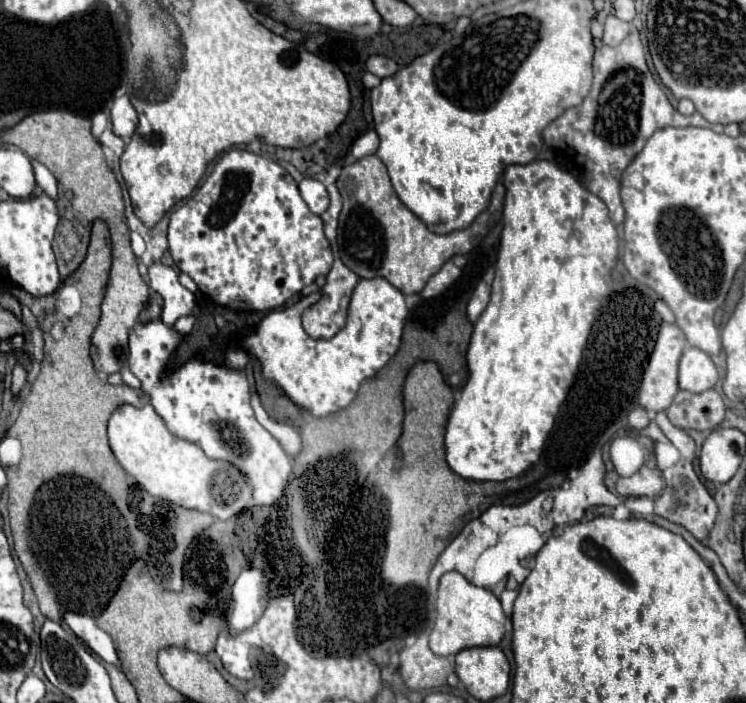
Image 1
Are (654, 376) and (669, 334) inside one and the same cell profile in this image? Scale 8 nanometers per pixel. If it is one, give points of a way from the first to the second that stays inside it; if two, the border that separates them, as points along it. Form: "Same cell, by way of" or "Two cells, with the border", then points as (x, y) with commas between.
Same cell, by way of (666, 350)

